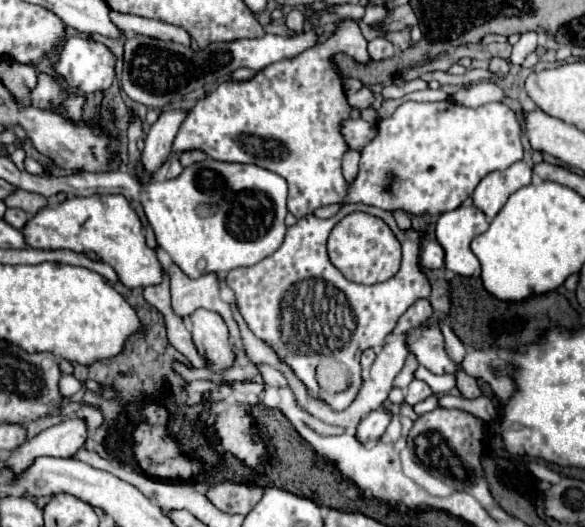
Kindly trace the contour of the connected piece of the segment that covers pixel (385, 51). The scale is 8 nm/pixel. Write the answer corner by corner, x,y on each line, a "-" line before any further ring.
374,38
368,42
368,54
372,60
386,60
394,56
394,46
386,38

